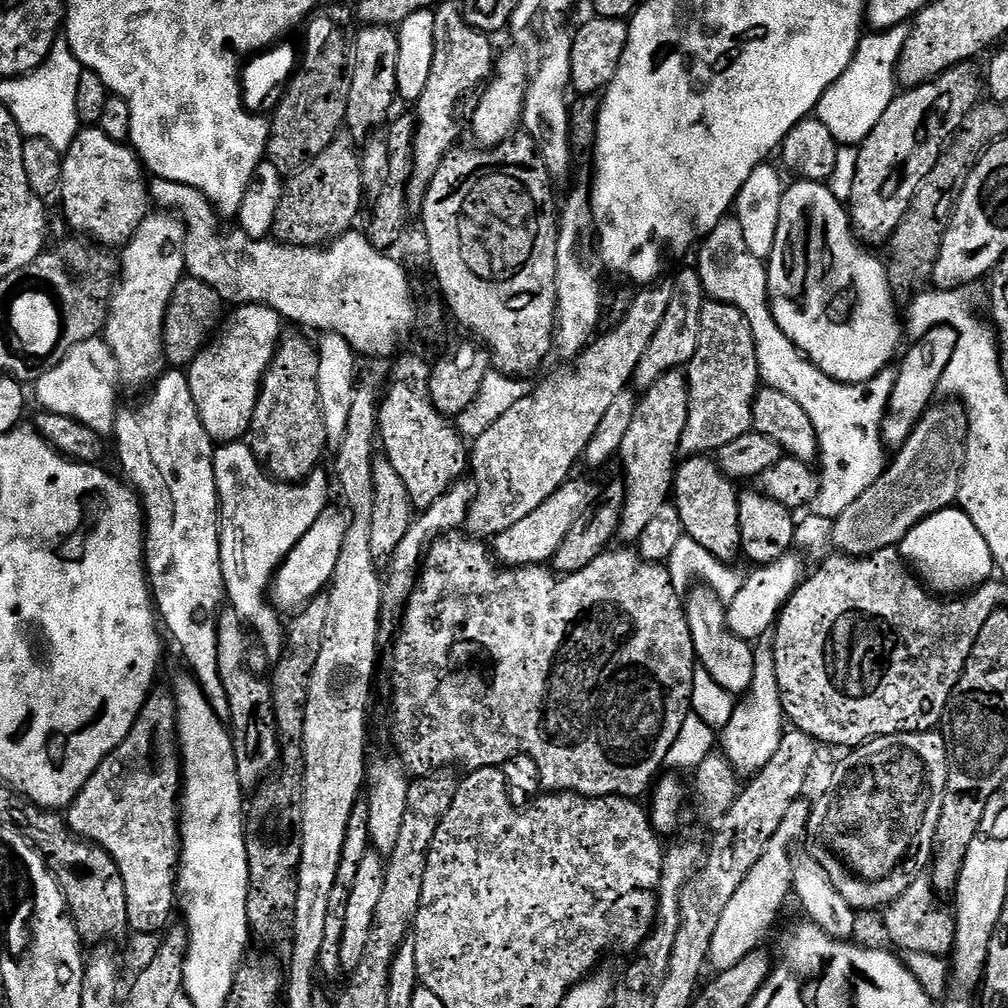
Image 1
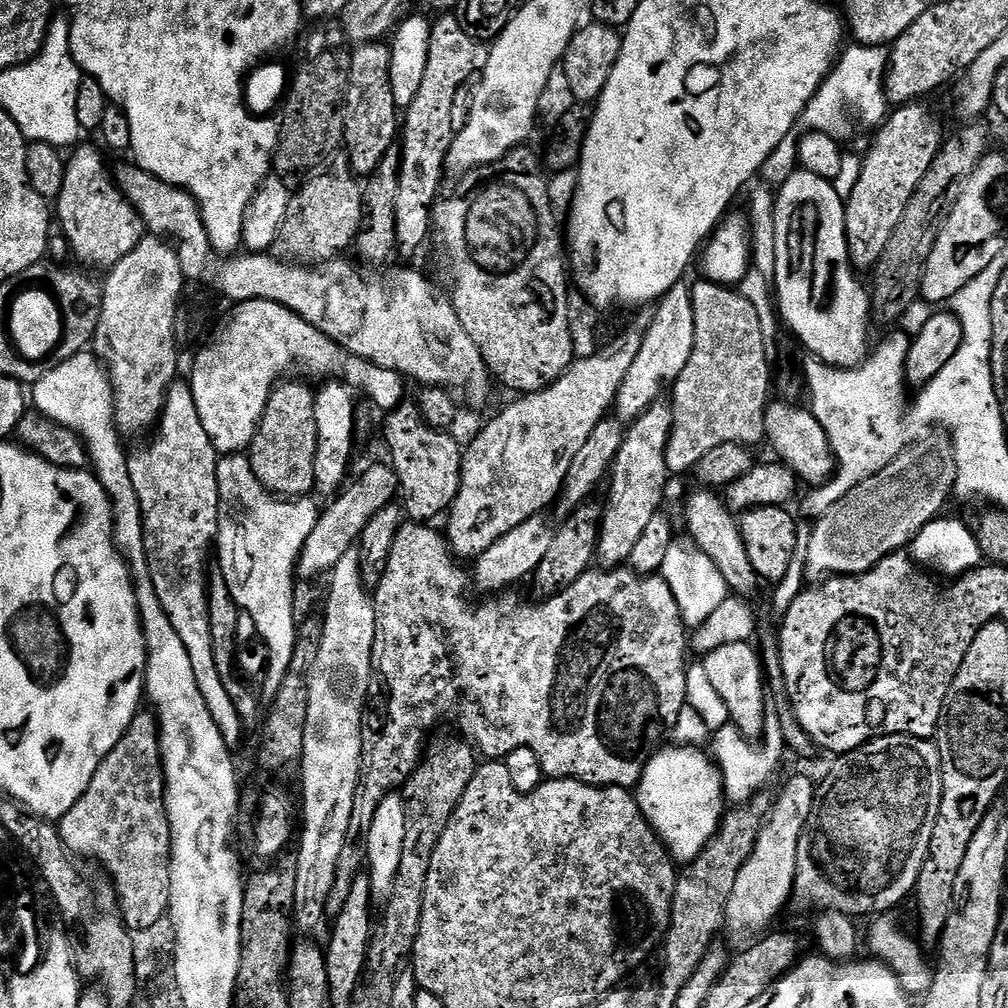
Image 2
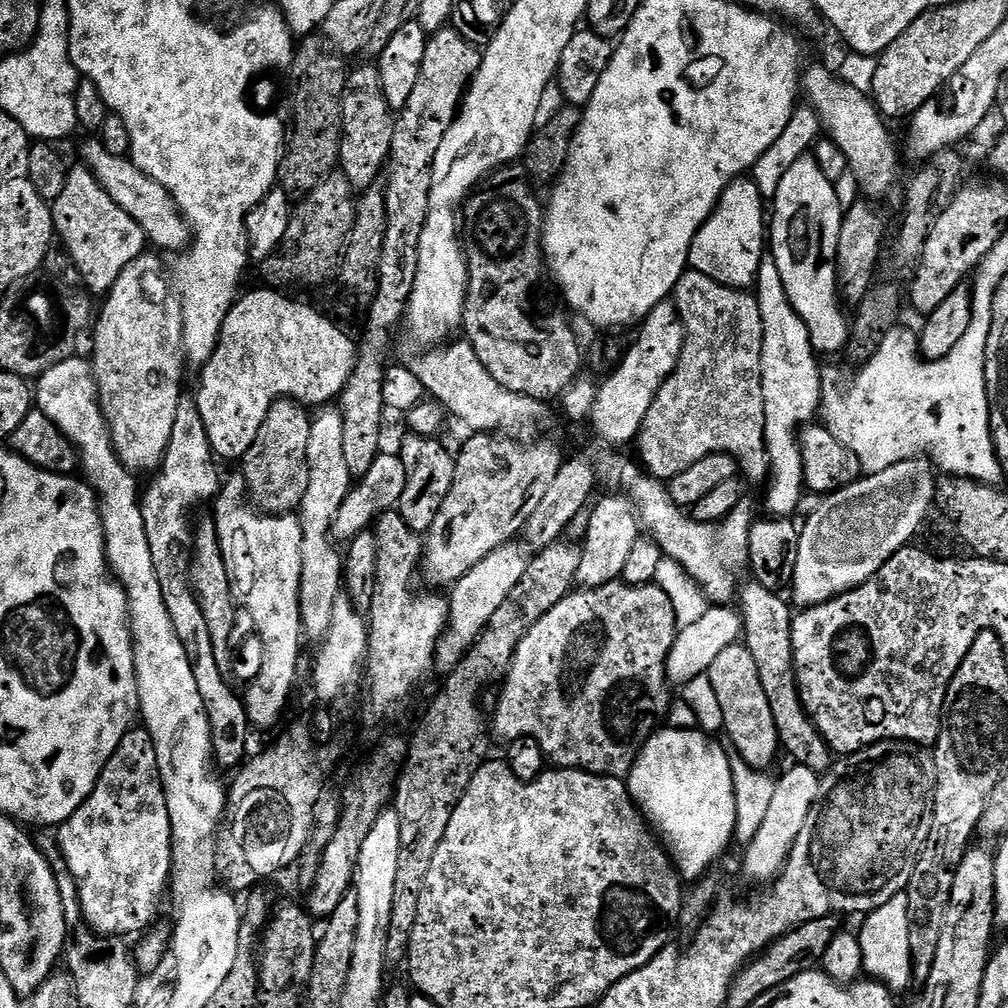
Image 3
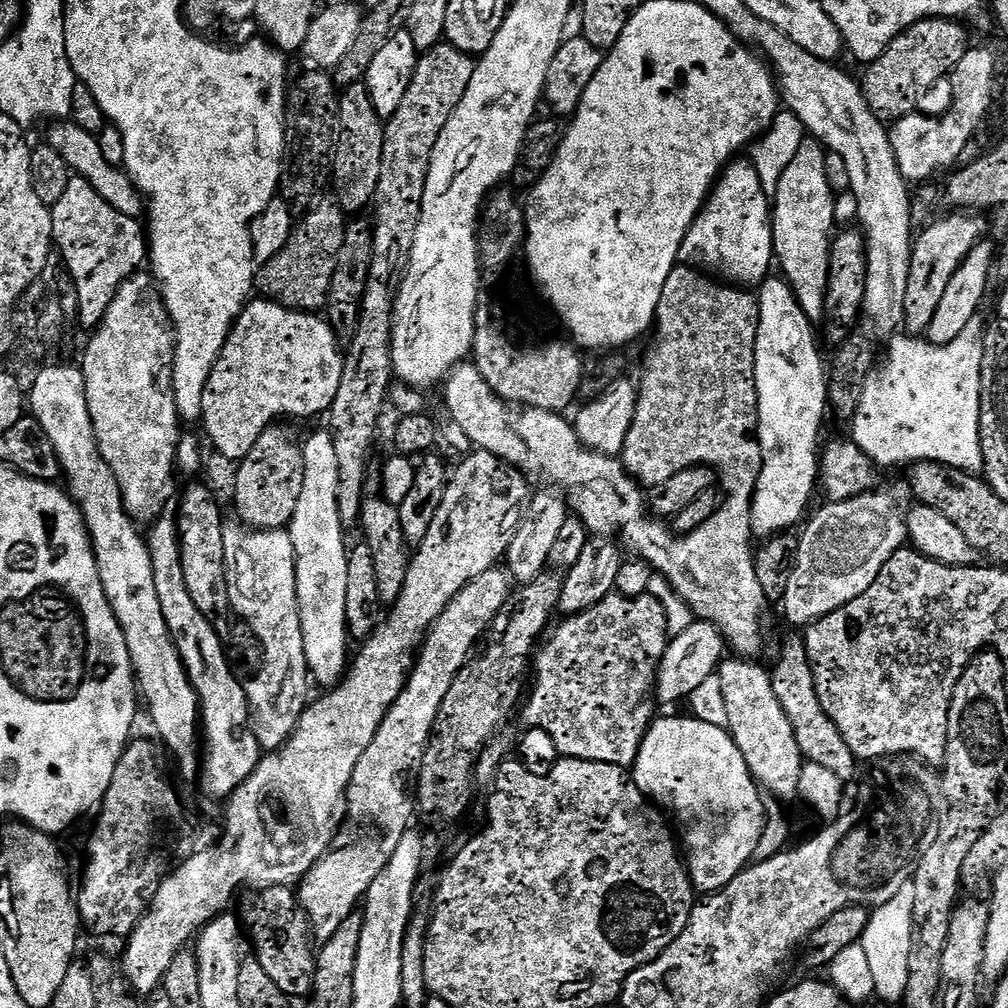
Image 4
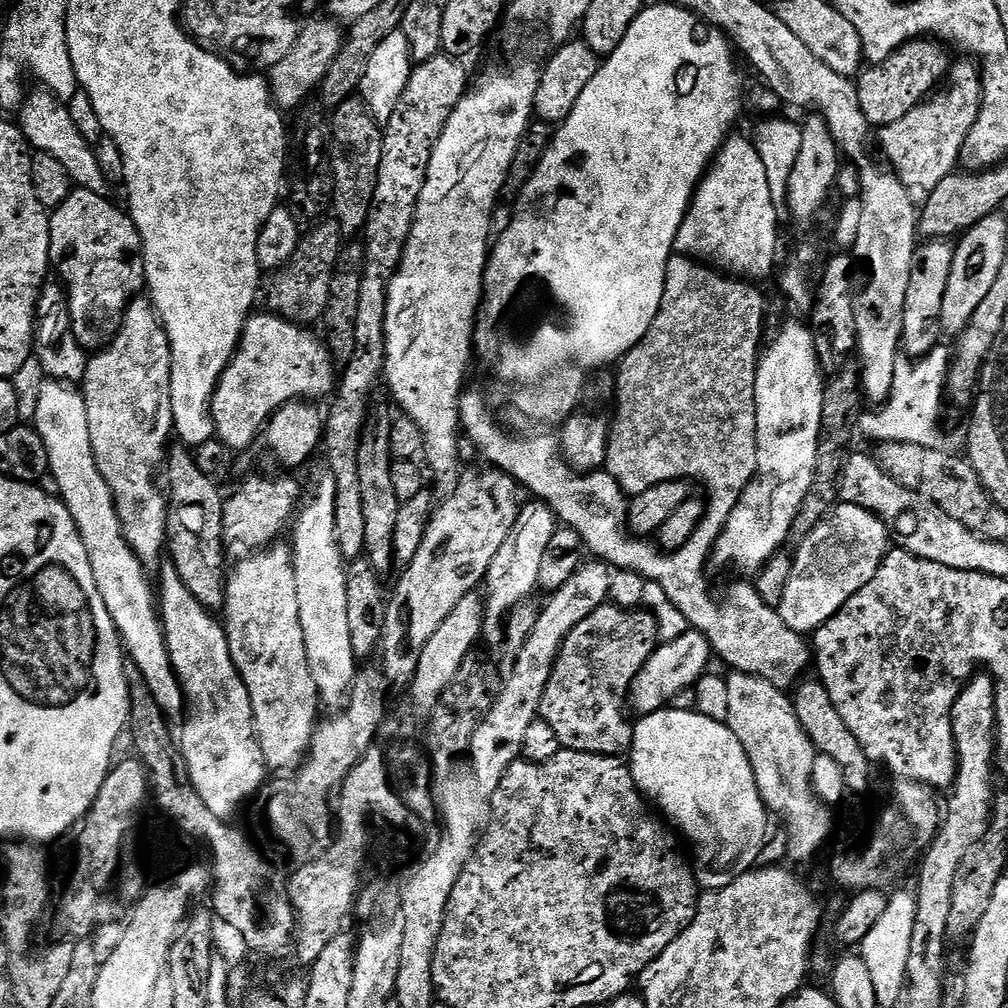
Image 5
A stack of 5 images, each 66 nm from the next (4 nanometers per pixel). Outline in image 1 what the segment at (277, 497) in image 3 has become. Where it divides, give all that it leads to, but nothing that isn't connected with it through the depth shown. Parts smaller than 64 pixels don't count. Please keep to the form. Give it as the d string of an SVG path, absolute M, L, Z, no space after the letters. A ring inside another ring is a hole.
M285 335L264 372L252 424L247 431L252 453L263 464L264 471L286 484L298 484L317 471L319 464L316 463L330 448L318 402L319 361L320 353L313 341L311 344L304 336Z

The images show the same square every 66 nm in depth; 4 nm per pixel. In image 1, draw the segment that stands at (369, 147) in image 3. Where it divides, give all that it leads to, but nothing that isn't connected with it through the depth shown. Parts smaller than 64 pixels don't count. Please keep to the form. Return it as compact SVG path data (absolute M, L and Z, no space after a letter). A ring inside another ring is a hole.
M383 24L364 26L355 33L352 42L350 98L346 106L344 122L352 139L357 142L363 142L371 128L378 127L380 123L383 125L389 119L388 111L391 110L392 103L397 103L398 38L396 34L395 27Z

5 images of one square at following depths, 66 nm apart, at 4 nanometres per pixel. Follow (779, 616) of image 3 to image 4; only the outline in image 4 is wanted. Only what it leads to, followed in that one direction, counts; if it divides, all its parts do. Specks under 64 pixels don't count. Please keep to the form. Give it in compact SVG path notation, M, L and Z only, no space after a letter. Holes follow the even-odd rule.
M799 635L785 638L776 665L771 665L770 677L774 694L782 706L785 718L788 719L789 728L792 729L792 736L800 747L800 755L805 761L818 763L836 776L847 777L847 772L858 767L858 761L844 745L842 734L826 714L826 710L822 710L822 702L818 702L812 668L808 665L808 652L804 649L803 639Z

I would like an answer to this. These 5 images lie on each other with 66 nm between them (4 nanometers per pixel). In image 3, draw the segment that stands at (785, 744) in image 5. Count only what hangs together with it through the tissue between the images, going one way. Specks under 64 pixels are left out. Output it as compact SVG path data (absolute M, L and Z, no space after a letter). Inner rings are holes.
M743 643L731 644L708 667L706 678L718 694L724 719L723 731L728 732L727 743L736 747L735 755L743 759L752 768L771 769L776 760L776 752L781 751L778 730L774 726L774 714L770 714L770 701L766 699L766 690L762 690L762 678L758 678L758 666L754 666L754 657Z

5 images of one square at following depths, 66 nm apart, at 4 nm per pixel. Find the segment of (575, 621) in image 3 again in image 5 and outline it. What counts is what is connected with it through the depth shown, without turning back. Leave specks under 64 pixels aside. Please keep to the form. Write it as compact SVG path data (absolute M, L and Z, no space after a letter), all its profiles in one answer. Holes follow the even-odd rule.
M609 602L603 604L590 618L578 622L560 648L550 682L540 699L539 719L545 720L554 734L558 734L561 749L570 752L589 752L599 756L623 757L632 747L633 721L628 721L624 711L630 708L632 683L637 674L646 666L658 647L660 635L654 614L647 610L617 608Z

